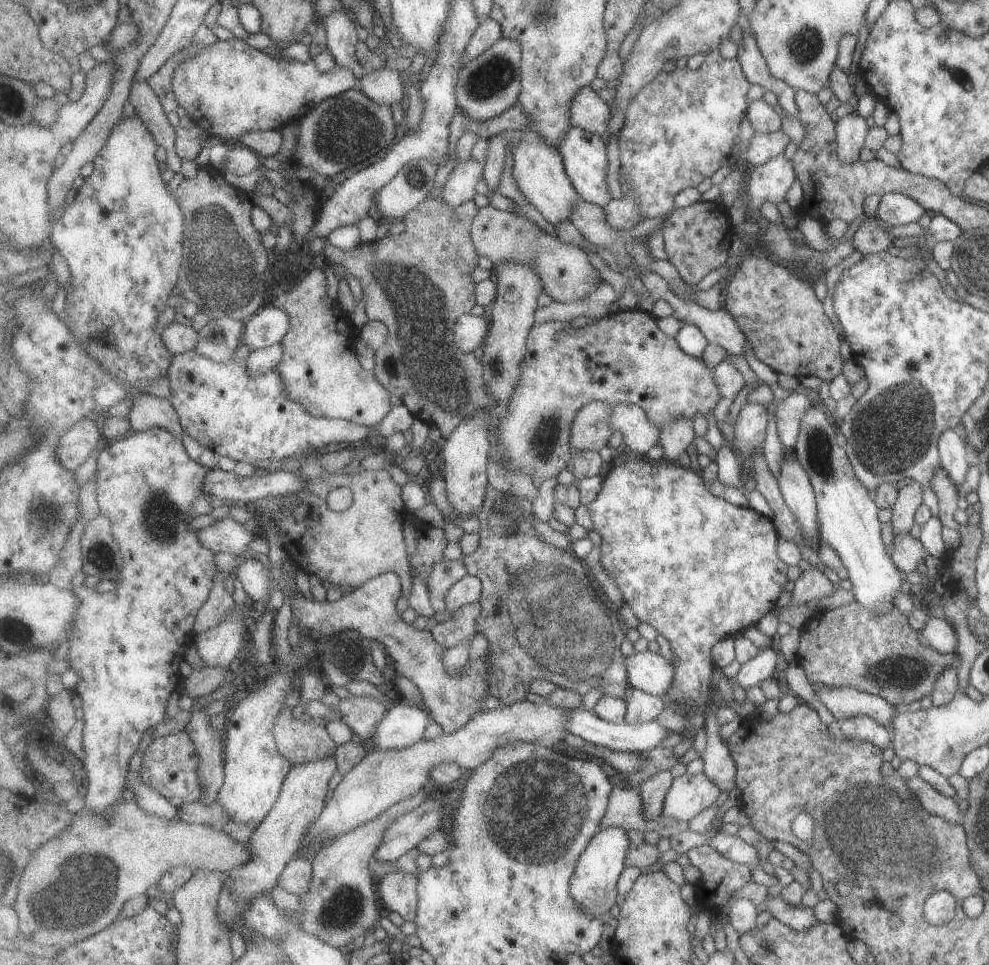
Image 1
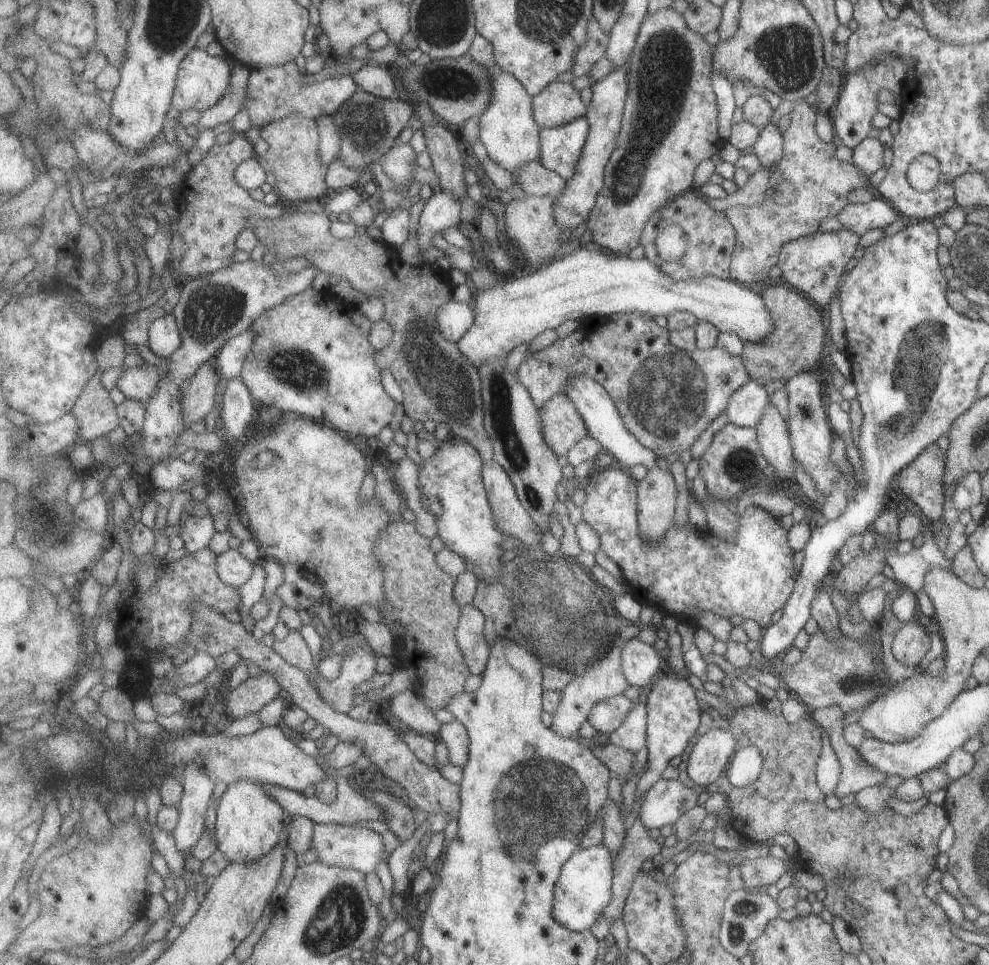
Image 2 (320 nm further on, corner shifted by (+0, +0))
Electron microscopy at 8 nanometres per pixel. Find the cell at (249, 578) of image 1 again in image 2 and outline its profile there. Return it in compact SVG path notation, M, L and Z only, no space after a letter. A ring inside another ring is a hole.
M228 549L216 558L216 571L225 584L240 589L252 578L256 564L250 562L237 549Z

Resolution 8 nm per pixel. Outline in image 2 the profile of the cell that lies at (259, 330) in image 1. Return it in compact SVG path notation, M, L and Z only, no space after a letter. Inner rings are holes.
M253 328L233 337L215 356L214 363L221 376L229 382L241 376L244 362L251 350L256 332Z

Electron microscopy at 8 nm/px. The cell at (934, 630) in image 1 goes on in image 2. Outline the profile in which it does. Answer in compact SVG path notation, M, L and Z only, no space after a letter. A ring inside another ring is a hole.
M917 620L903 623L891 642L891 654L903 666L917 666L917 662L923 658L925 650L929 648L927 634L921 626L917 626L917 623L919 623Z

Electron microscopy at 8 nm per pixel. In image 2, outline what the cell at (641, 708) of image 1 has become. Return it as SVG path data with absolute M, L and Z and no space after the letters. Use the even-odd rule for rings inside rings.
M636 702L625 722L609 735L609 742L636 753L646 747L648 731L648 708L645 702Z

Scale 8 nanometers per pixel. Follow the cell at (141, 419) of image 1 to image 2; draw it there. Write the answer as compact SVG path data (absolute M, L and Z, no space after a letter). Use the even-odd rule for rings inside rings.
M146 362L129 367L119 379L116 388L125 395L125 398L134 398L147 404L161 380L160 369L160 365L151 365Z

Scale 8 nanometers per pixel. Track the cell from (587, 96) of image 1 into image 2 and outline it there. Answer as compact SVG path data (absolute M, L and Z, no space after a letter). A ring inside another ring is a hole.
M553 82L534 96L534 116L541 129L559 127L587 115L580 90L569 82Z

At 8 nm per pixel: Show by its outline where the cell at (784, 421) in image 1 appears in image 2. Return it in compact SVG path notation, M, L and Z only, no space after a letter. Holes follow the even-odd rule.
M751 378L733 394L725 416L737 426L756 427L764 418L769 406L771 402L767 390Z

